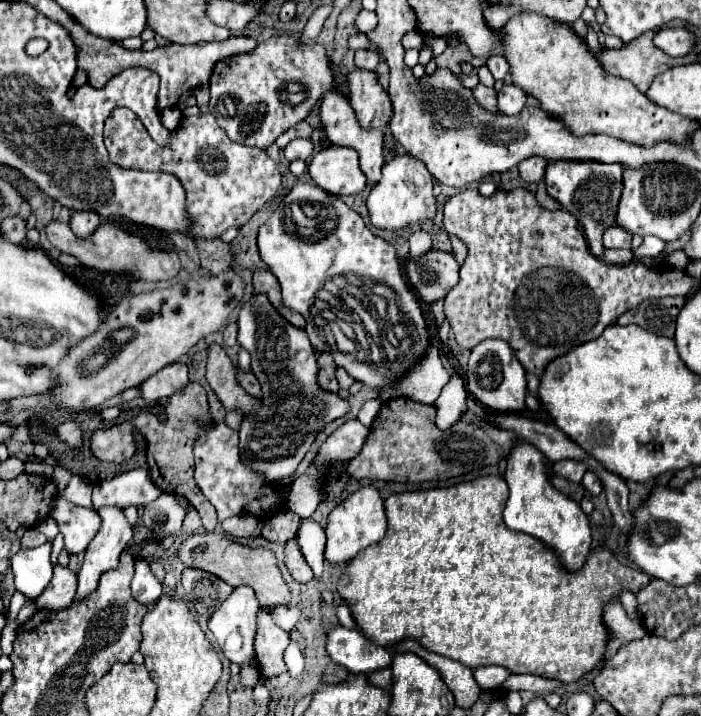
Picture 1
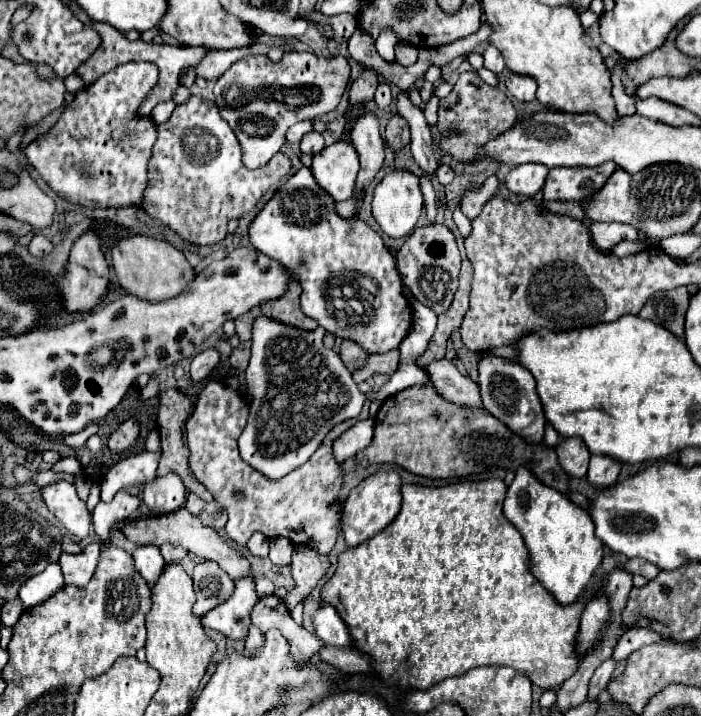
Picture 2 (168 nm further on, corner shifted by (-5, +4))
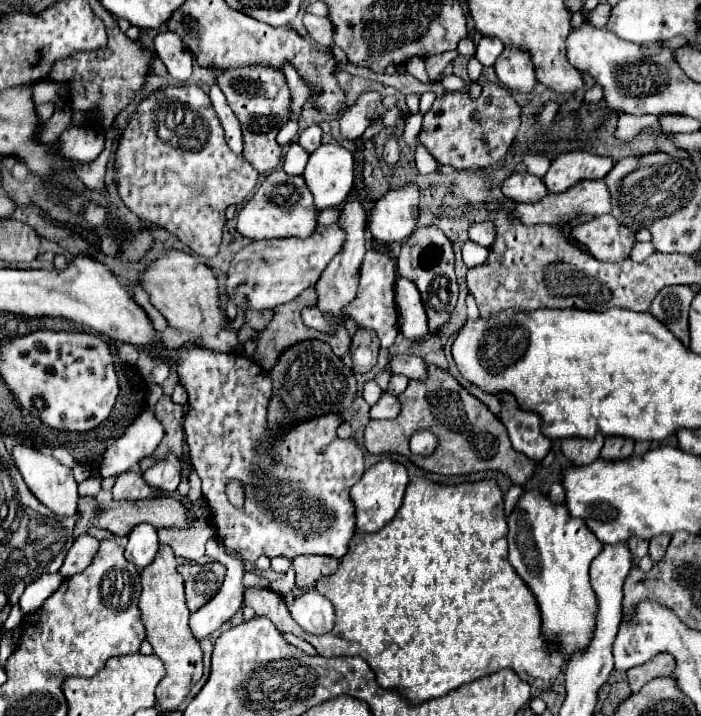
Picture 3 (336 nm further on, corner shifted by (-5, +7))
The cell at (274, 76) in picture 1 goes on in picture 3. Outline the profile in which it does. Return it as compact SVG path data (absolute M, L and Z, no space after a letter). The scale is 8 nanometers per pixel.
M243 67L243 69L231 69L227 73L221 73L217 77L219 89L225 93L229 107L237 115L237 119L243 125L245 135L245 159L259 171L259 173L271 173L279 159L281 159L281 147L277 145L275 137L283 123L289 121L289 103L291 95L287 89L287 81L283 73L267 67Z

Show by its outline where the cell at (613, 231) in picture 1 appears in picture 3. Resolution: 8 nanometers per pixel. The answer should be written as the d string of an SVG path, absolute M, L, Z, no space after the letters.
M601 215L593 221L581 223L571 229L573 239L585 245L587 251L599 261L621 263L629 257L635 245L635 231L615 221L611 215Z

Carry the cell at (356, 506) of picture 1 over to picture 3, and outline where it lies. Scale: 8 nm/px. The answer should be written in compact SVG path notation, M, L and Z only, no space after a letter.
M383 459L379 463L375 463L373 467L369 467L363 473L363 477L351 487L351 501L355 505L355 515L357 515L357 531L373 533L373 531L379 531L385 523L389 523L397 515L397 511L403 503L407 483L409 483L407 471L397 461Z

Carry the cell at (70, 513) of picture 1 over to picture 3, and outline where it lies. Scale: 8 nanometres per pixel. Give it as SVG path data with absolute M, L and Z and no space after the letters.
M21 435L17 439L17 445L13 445L11 449L15 465L19 469L19 473L23 475L27 487L31 489L31 493L45 505L49 507L55 515L75 515L77 513L77 481L73 479L73 471L65 465L61 465L53 455L43 455L41 451L35 449L33 445L33 437L29 435Z

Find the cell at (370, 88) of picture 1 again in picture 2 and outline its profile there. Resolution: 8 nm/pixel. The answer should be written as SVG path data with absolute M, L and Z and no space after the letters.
M363 112L355 120L351 128L351 142L357 148L361 160L361 170L355 186L355 190L361 190L369 186L373 176L383 166L383 158L385 158L385 146L379 132L379 118L373 112Z

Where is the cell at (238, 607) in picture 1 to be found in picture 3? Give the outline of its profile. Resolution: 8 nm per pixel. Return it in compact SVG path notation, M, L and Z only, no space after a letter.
M215 537L207 543L205 553L213 561L223 563L227 567L227 575L225 575L225 581L223 581L219 593L205 607L191 613L189 627L191 627L193 635L195 635L195 639L203 639L203 637L211 635L225 621L229 621L235 615L235 611L241 607L243 591L245 591L243 583L241 583L241 579L245 575L245 569L243 569L243 563L241 563L239 557L227 555L225 547Z

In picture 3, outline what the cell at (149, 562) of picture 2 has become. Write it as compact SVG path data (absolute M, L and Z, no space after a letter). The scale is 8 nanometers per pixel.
M141 523L129 533L129 543L125 547L125 559L137 565L139 569L143 569L153 561L153 557L157 555L157 549L159 549L157 529L153 525Z

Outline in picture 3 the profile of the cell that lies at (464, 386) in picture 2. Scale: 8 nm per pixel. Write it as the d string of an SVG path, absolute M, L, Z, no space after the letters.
M389 355L389 369L391 373L401 373L409 379L427 377L427 363L415 355Z

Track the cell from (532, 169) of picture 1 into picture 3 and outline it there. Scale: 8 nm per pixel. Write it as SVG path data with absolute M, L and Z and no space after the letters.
M527 171L513 173L501 183L501 193L517 203L535 203L547 195L543 179L529 175Z

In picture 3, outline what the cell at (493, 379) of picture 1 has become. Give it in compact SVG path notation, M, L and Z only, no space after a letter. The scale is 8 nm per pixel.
M509 395L501 403L501 423L507 427L513 449L525 453L533 461L545 459L549 453L551 441L541 433L541 419L535 413L521 411L515 399Z

